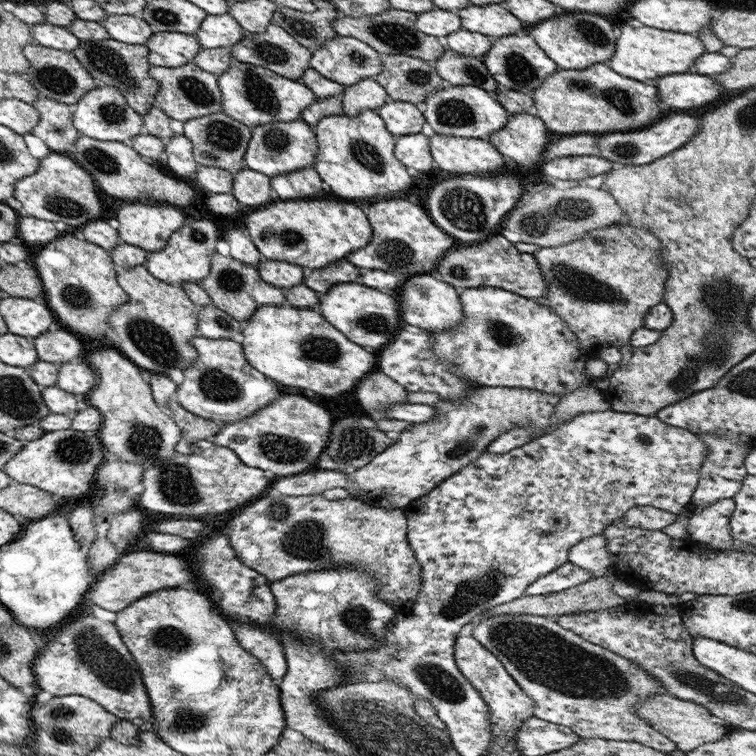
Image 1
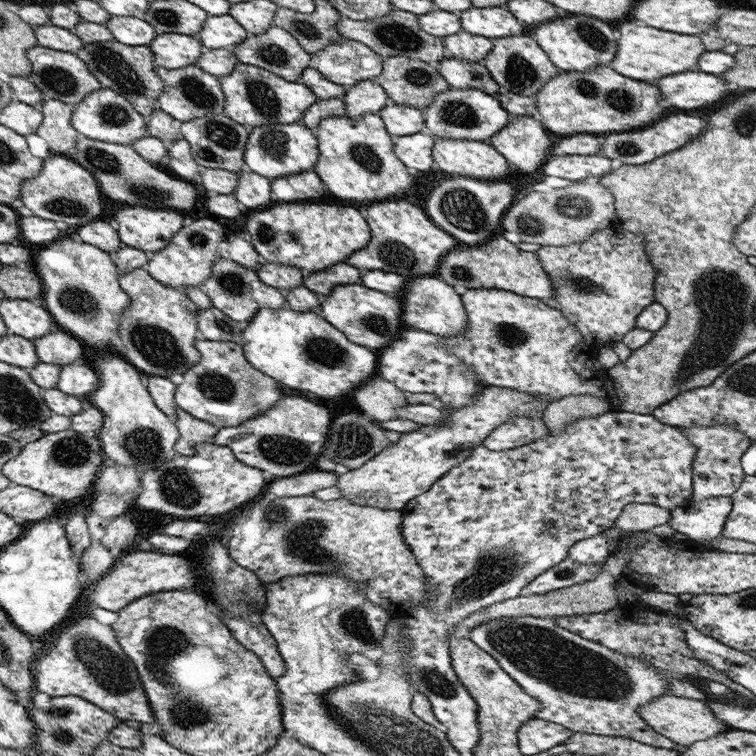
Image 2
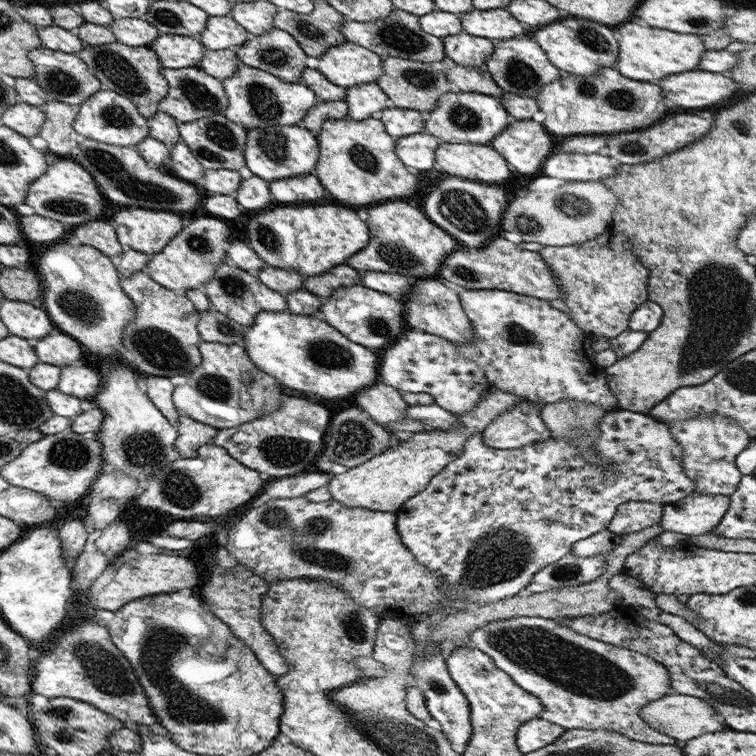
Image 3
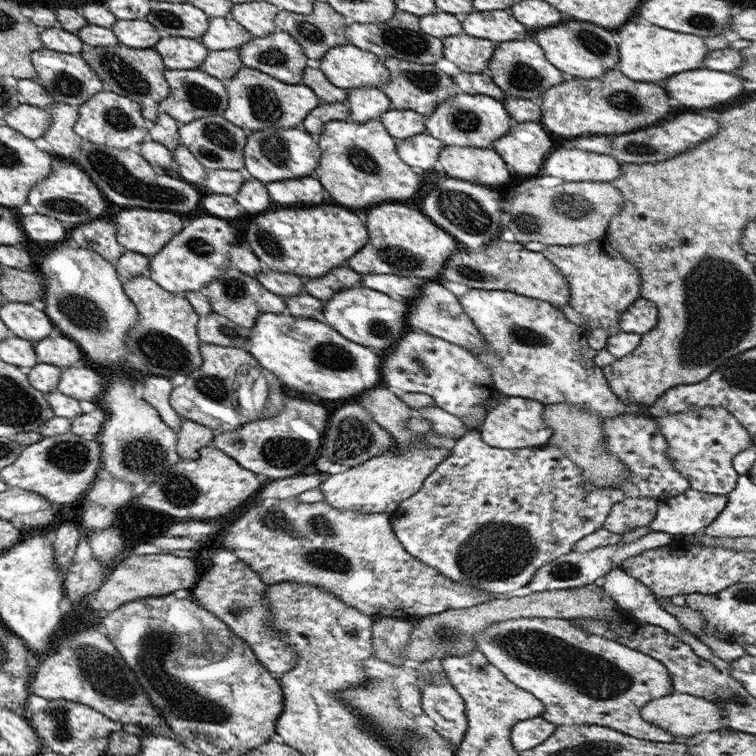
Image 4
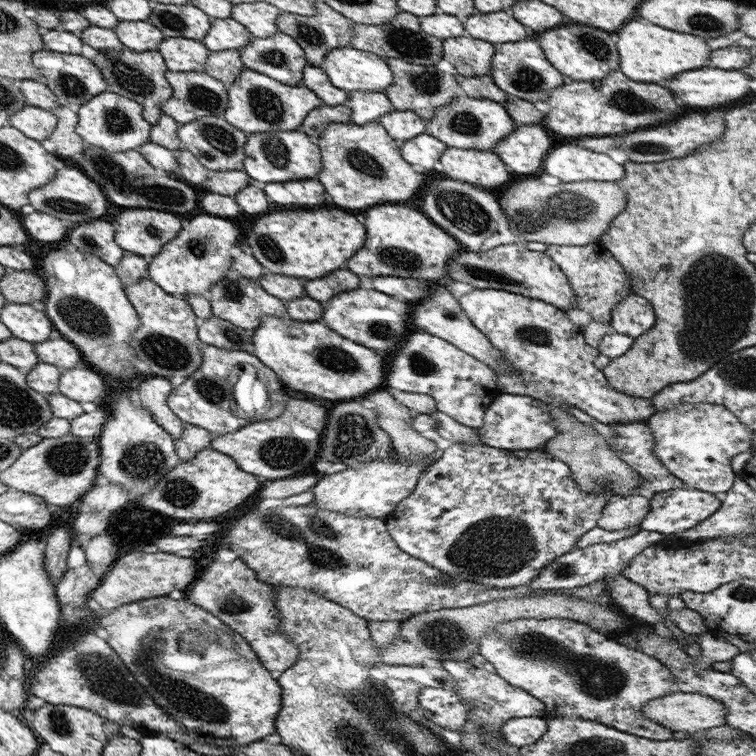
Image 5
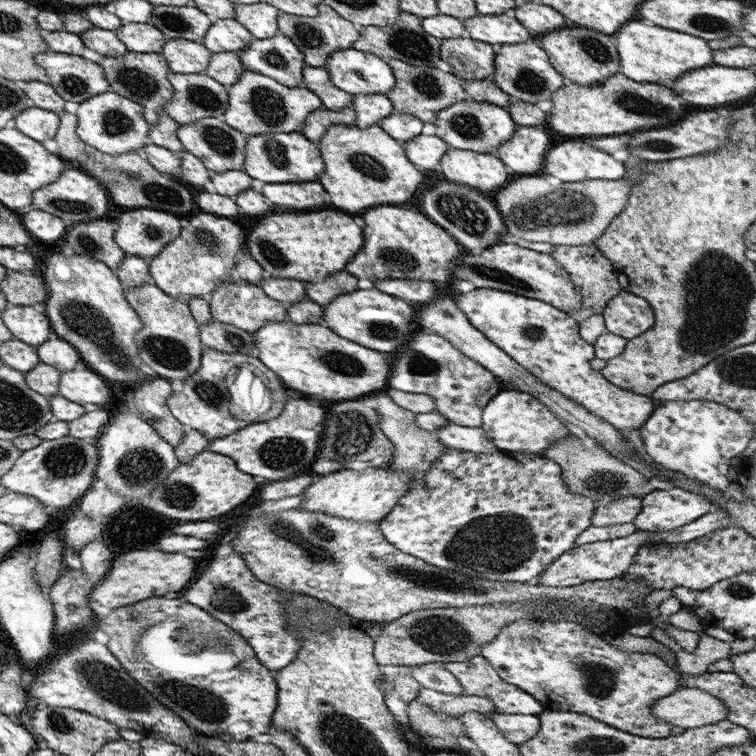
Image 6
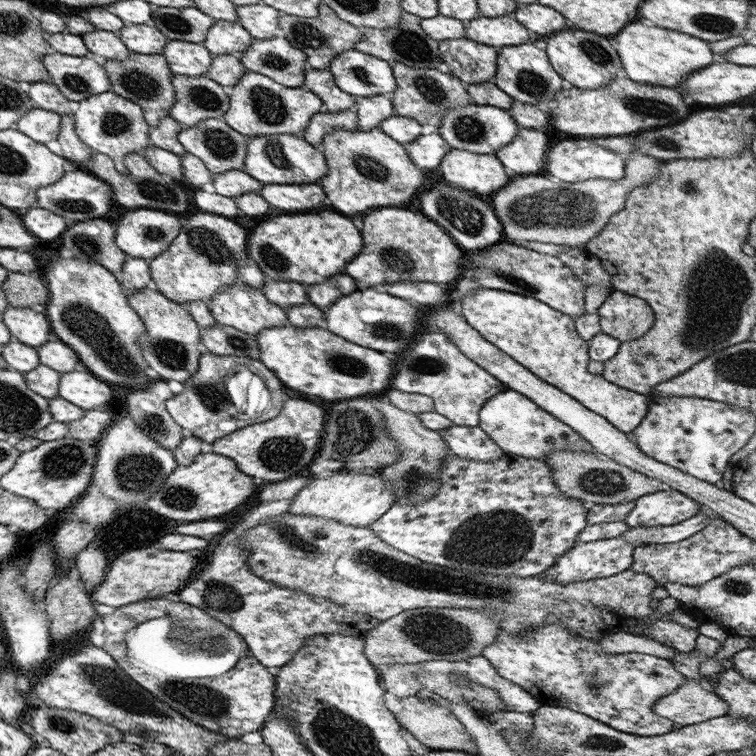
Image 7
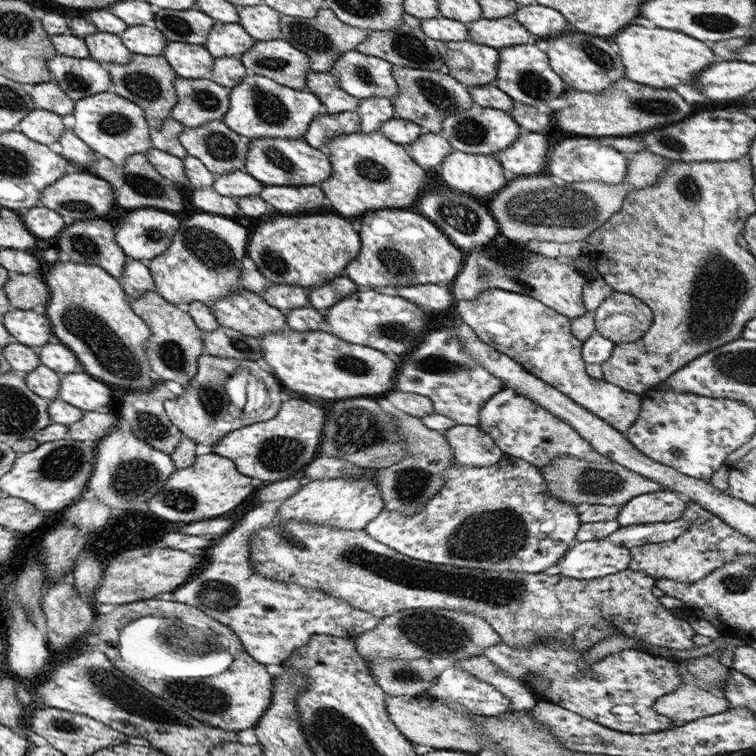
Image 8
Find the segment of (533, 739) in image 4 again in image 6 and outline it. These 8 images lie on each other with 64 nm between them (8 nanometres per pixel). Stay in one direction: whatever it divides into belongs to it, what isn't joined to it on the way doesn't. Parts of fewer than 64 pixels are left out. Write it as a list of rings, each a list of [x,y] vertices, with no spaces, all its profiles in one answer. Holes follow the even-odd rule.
[[[492,714],[491,720],[505,740],[514,745],[527,742],[540,728],[539,720],[535,715]]]

